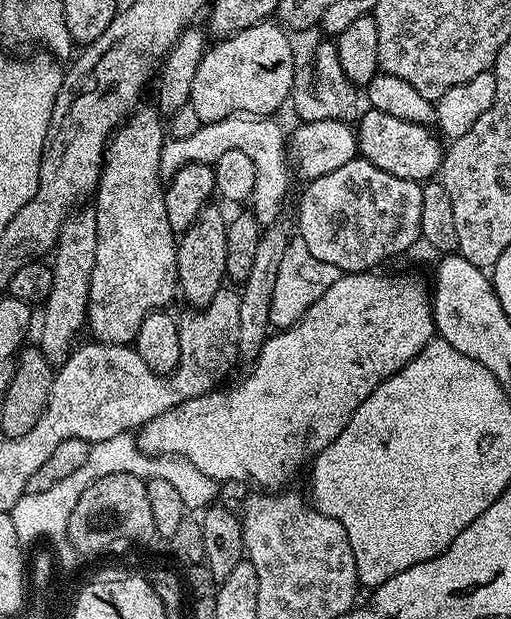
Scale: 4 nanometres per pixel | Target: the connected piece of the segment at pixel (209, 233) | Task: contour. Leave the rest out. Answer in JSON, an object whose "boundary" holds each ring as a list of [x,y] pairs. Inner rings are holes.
{"boundary":[[[209,203],[194,219],[191,227],[179,234],[176,246],[178,259],[178,293],[192,307],[203,307],[210,303],[226,281],[226,227],[228,221],[216,203]]]}

